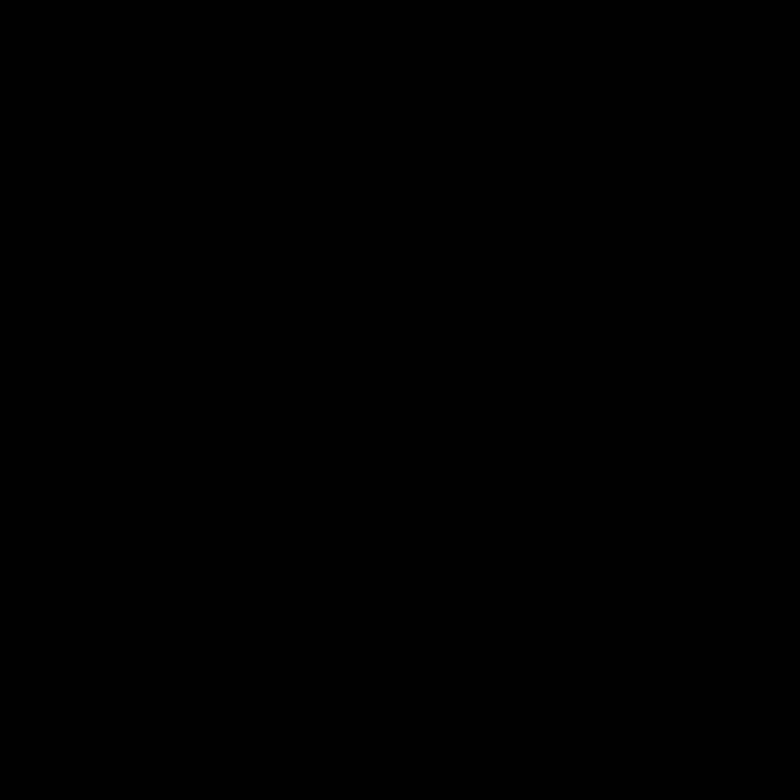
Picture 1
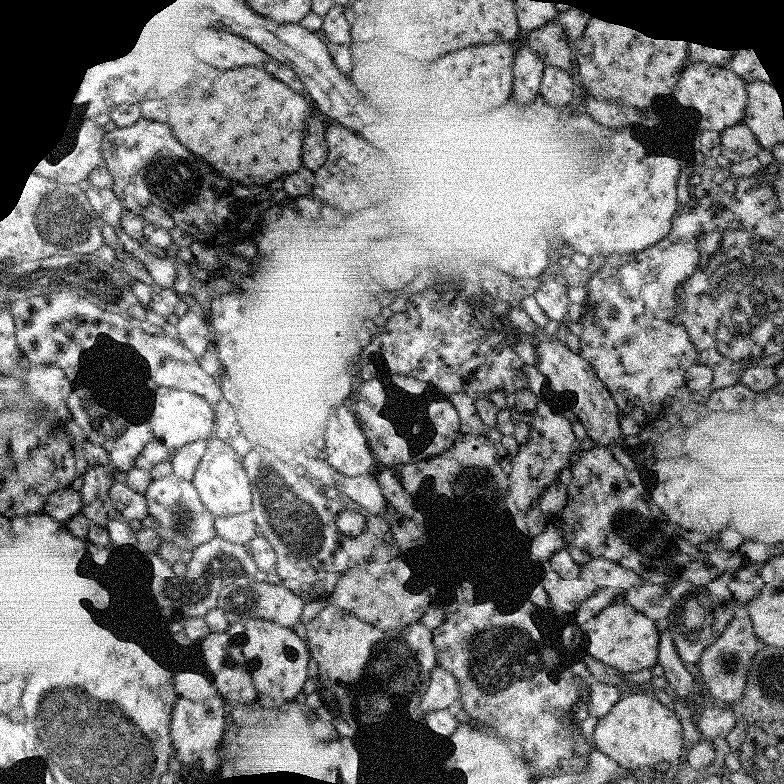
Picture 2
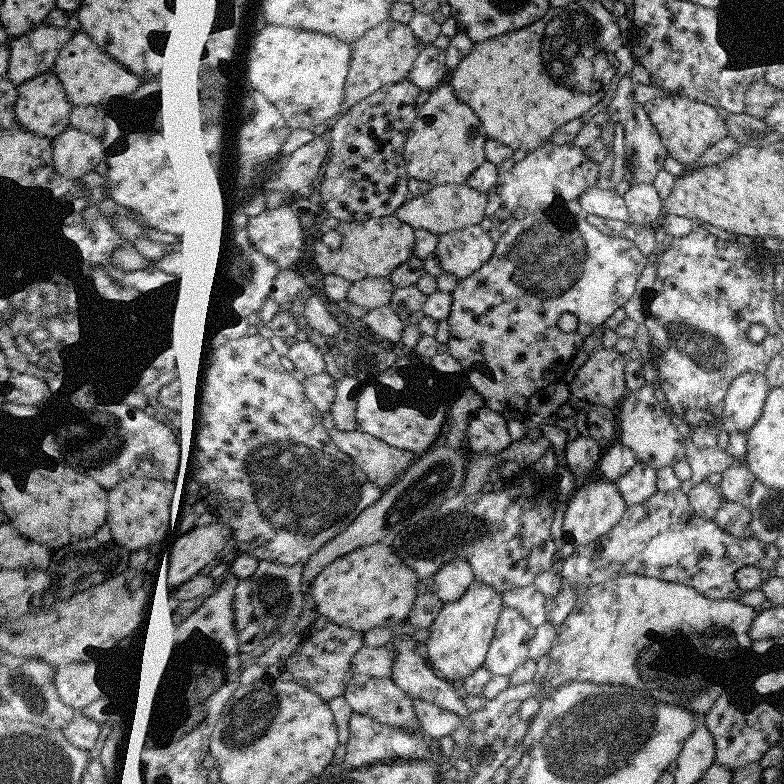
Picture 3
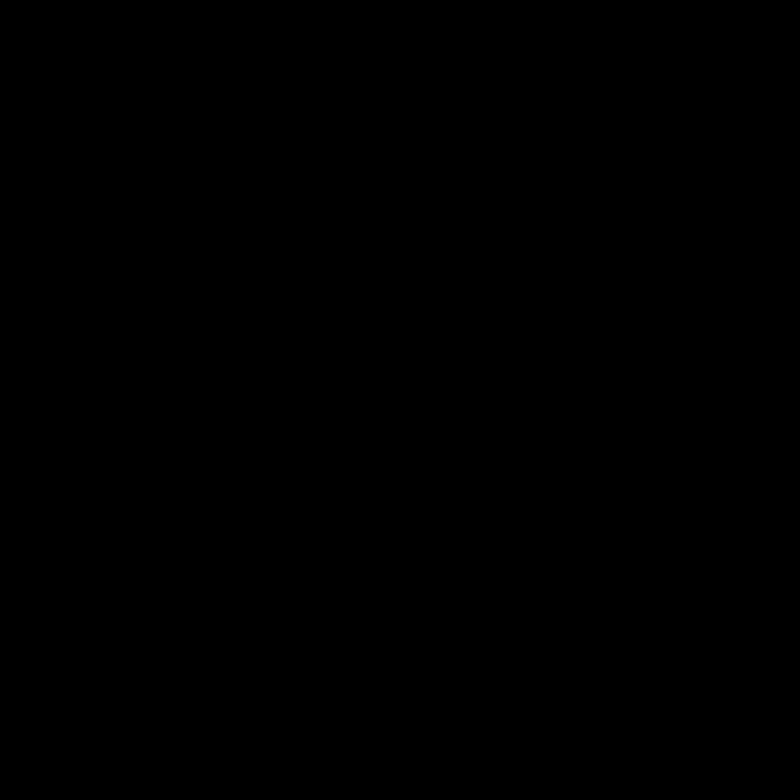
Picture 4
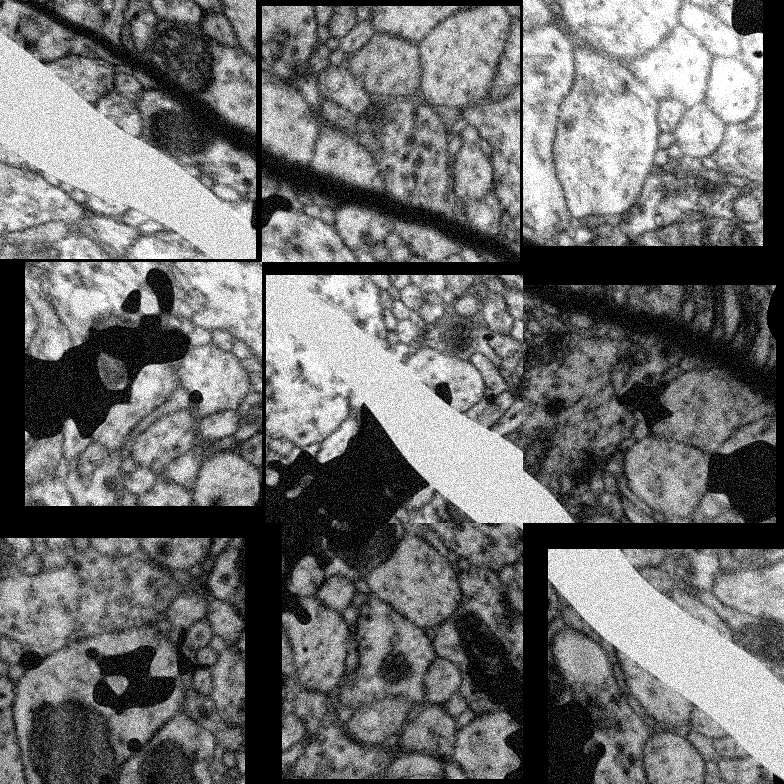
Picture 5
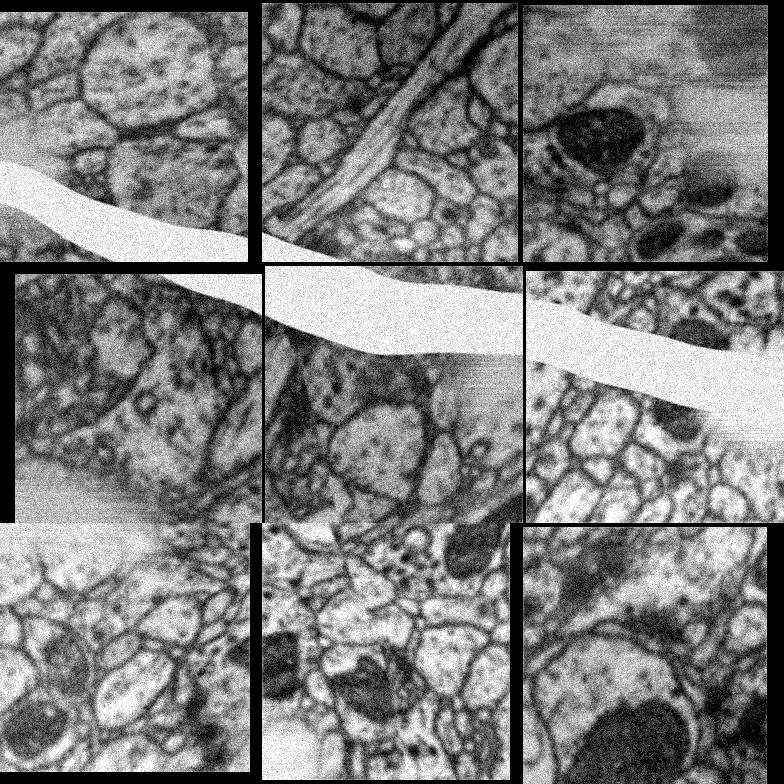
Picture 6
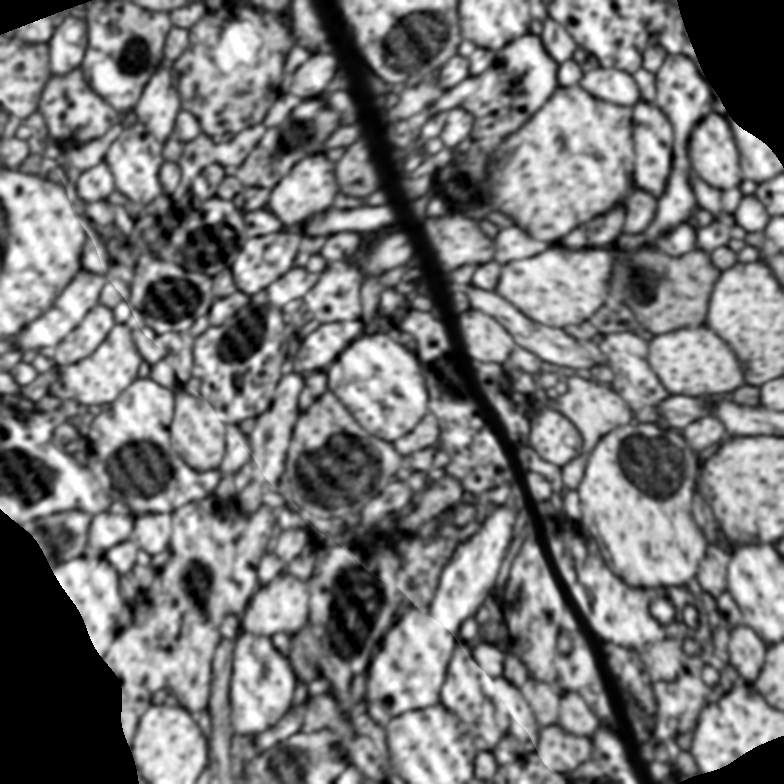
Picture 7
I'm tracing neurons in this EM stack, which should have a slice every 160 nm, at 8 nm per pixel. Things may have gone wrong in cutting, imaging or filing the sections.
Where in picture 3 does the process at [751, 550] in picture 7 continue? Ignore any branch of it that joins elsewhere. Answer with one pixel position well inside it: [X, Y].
[92, 78]

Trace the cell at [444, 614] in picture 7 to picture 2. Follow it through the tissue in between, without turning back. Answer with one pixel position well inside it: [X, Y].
[573, 382]

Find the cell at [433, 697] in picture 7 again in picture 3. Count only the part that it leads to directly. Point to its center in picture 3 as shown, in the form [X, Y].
[139, 513]

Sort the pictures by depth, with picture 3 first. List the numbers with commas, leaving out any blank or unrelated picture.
3, 5, 6, 2, 7

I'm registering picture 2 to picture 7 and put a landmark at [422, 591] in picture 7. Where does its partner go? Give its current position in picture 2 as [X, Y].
[602, 479]

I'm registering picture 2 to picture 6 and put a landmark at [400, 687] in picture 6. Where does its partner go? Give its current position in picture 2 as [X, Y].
[328, 710]

